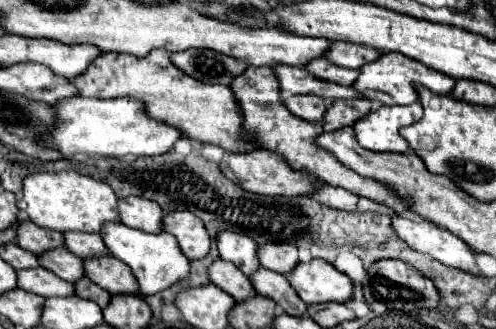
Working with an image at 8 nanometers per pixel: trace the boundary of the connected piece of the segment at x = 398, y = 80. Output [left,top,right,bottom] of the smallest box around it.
[351,52,455,106]

